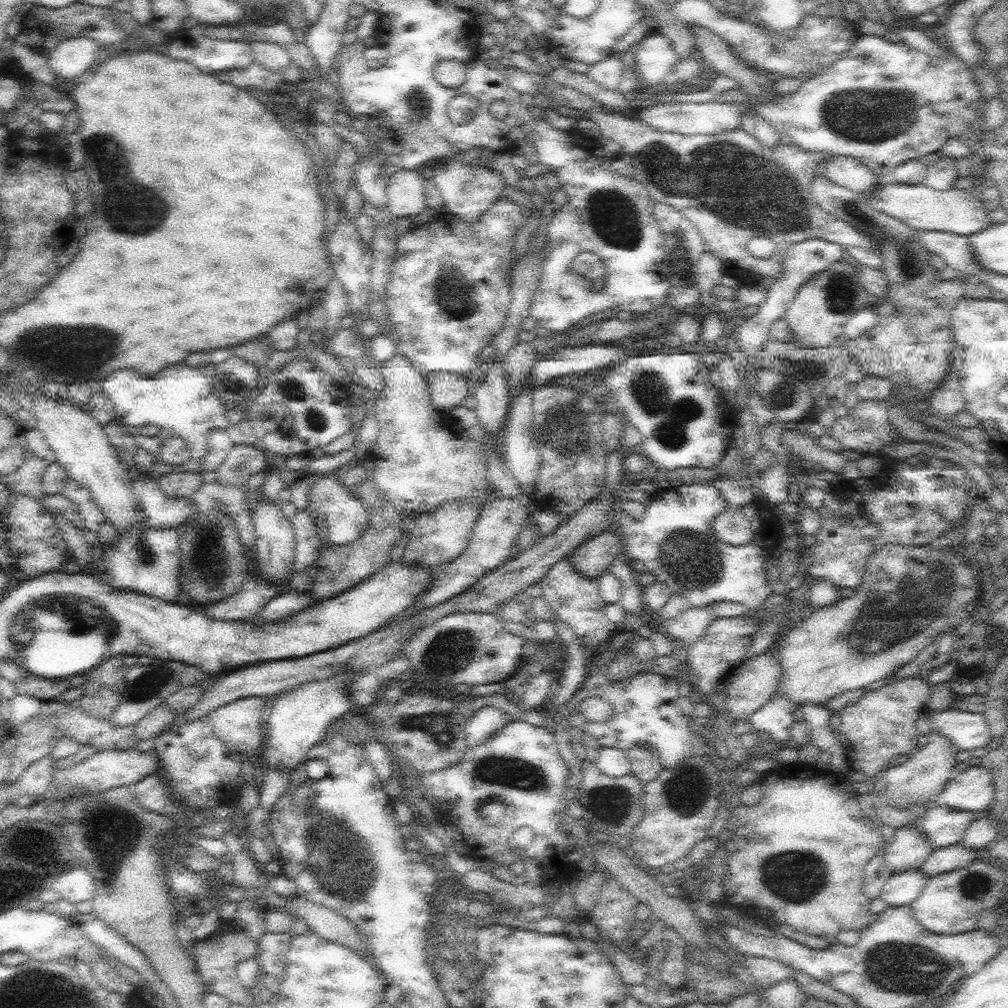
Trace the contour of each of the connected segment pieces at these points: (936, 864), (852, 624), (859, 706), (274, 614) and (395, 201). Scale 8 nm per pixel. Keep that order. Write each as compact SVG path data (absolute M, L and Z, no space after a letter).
M953 844L949 848L939 848L933 850L927 860L919 866L919 872L925 874L925 878L933 878L939 874L949 874L957 868L965 868L973 864L979 858L979 852L973 852L969 848L963 848L959 844Z
M885 544L885 546L881 546L881 548L875 548L875 552L869 556L869 560L867 560L867 564L865 564L865 576L863 576L861 584L855 588L855 594L853 594L853 596L843 598L843 600L839 600L839 602L833 604L833 606L825 606L825 608L813 610L813 614L811 614L805 622L799 622L799 626L795 626L793 630L785 630L785 632L775 640L775 646L773 646L771 650L767 650L767 652L763 652L763 654L759 654L759 656L755 656L755 658L745 660L737 670L733 670L733 676L731 676L729 684L727 684L727 688L721 692L723 698L725 698L725 710L723 710L723 714L727 714L727 716L731 718L729 728L735 726L737 722L747 722L747 720L751 718L751 714L757 712L761 706L765 706L775 694L777 694L777 696L785 696L785 698L791 700L797 708L801 708L803 704L821 704L821 706L825 706L827 702L831 702L833 698L841 696L843 692L853 692L853 690L859 690L859 688L871 688L875 682L879 682L879 680L883 680L883 678L895 674L895 672L897 672L901 666L905 666L909 660L917 658L917 654L919 654L923 648L927 648L931 642L935 642L937 636L941 636L943 632L947 632L947 630L951 630L951 628L957 628L957 626L961 624L961 620L967 620L967 618L973 614L973 610L975 610L979 604L983 604L983 602L981 602L983 586L981 586L981 580L979 580L975 574L977 574L975 568L969 568L969 566L965 564L965 560L963 560L961 554L955 554L955 552L945 554L945 552L941 552L941 550L931 548L929 544L927 544L927 546Z
M911 676L881 688L871 688L861 700L837 712L837 716L841 716L837 740L845 748L851 772L863 772L865 778L873 778L875 774L883 772L883 768L887 768L887 764L891 764L895 758L915 754L919 744L923 744L923 738L915 730L915 722L919 716L925 716L929 698L931 684L923 678Z
M285 590L281 592L281 596L273 598L261 612L259 618L253 620L255 624L275 624L287 616L293 616L295 612L301 612L303 608L307 608L309 604L313 604L315 600L307 594L307 592L293 592L293 590Z
M397 170L387 182L387 210L397 218L411 218L427 210L427 184L421 170Z

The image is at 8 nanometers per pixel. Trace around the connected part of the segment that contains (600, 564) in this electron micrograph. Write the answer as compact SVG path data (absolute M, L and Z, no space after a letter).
M605 530L585 540L583 544L579 544L579 548L575 548L575 552L571 552L571 566L575 572L579 572L579 576L597 580L609 570L615 554L621 548L621 538L615 532Z

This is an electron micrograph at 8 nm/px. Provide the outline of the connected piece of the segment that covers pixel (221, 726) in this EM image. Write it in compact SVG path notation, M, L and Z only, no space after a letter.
M243 696L231 704L225 704L217 710L213 710L209 714L209 718L211 718L211 726L213 726L215 736L223 744L227 744L229 750L233 750L237 754L261 750L265 744L265 736L267 736L265 734L265 720L261 720L261 712L263 712L265 704L267 704L267 698L263 698L263 696Z

